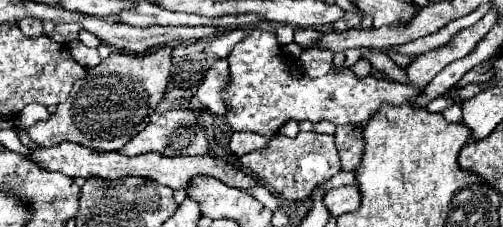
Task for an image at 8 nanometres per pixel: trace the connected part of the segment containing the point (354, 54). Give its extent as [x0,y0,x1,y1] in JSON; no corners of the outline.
[334,49,364,73]

